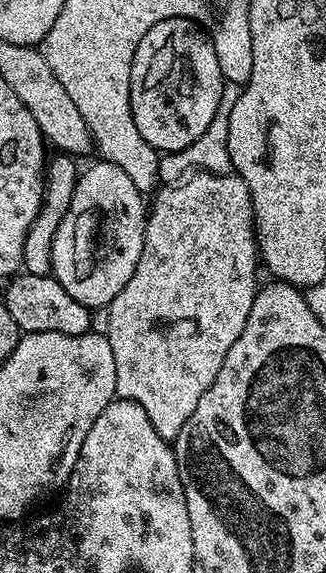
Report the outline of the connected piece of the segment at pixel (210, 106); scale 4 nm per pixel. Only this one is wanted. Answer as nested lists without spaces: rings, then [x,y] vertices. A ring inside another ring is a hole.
[[[184,16],[164,18],[164,22],[156,22],[144,38],[140,38],[140,46],[136,46],[136,54],[132,62],[130,75],[130,101],[132,102],[132,118],[136,122],[136,130],[144,139],[158,149],[159,153],[184,150],[184,146],[192,146],[204,130],[216,118],[216,110],[220,106],[222,85],[220,62],[213,43],[197,28],[193,19]]]

